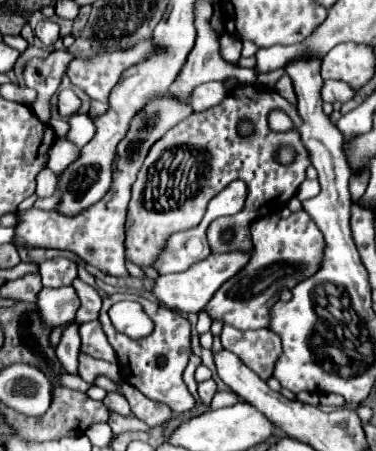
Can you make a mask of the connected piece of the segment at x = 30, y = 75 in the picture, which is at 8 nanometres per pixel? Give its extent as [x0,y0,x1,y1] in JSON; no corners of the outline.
[23,50,75,122]

